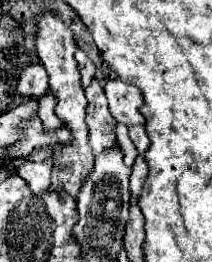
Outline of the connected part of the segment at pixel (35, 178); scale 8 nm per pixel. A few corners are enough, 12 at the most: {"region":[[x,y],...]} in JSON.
{"region":[[18,159],[18,175],[34,193],[48,191],[54,163]]}

